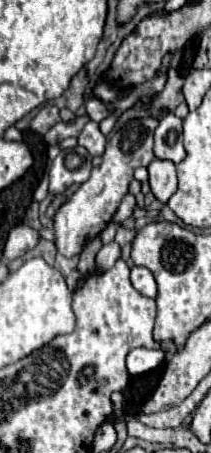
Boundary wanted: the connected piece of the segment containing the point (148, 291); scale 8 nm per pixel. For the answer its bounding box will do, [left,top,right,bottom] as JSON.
[132,266,156,298]

